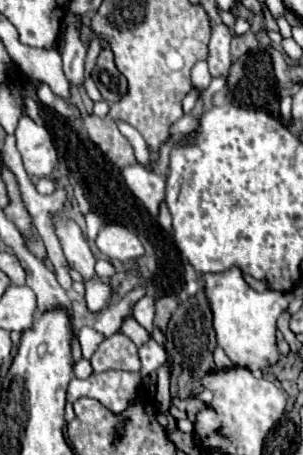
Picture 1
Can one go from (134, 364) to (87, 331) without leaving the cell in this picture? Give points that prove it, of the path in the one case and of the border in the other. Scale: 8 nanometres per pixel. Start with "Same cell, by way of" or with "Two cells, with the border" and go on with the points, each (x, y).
Two cells, with the border (89, 359), (96, 353), (96, 350), (99, 348), (99, 345), (102, 344), (102, 342), (106, 340), (107, 337)

